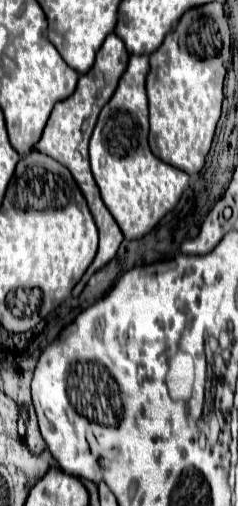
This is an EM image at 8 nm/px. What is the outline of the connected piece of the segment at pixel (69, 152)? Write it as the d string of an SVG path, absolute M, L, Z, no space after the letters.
M110 33L106 37L106 41L102 43L102 47L98 49L96 53L96 61L92 65L92 69L88 73L84 73L76 85L76 91L64 99L64 101L58 101L52 109L52 115L44 127L44 133L40 137L40 141L34 145L34 151L40 151L40 153L46 153L50 155L52 159L56 159L58 163L62 163L74 177L74 181L78 183L82 195L86 197L88 201L88 209L96 221L96 227L98 227L98 233L100 233L100 247L98 247L98 253L96 253L96 259L92 261L92 265L88 267L88 271L84 273L84 277L80 279L80 283L74 287L74 297L80 295L80 291L84 289L84 285L88 283L88 279L92 277L92 273L96 273L100 267L104 267L118 251L120 243L122 243L122 231L120 227L116 225L114 217L110 215L110 211L106 209L104 201L100 199L100 193L98 193L98 185L90 173L90 161L88 161L88 141L90 141L90 135L92 135L92 129L96 125L96 119L98 119L98 113L100 109L110 101L110 97L114 95L116 91L116 85L124 73L128 65L128 53L126 53L126 47L122 43L120 37L116 37L114 33Z

